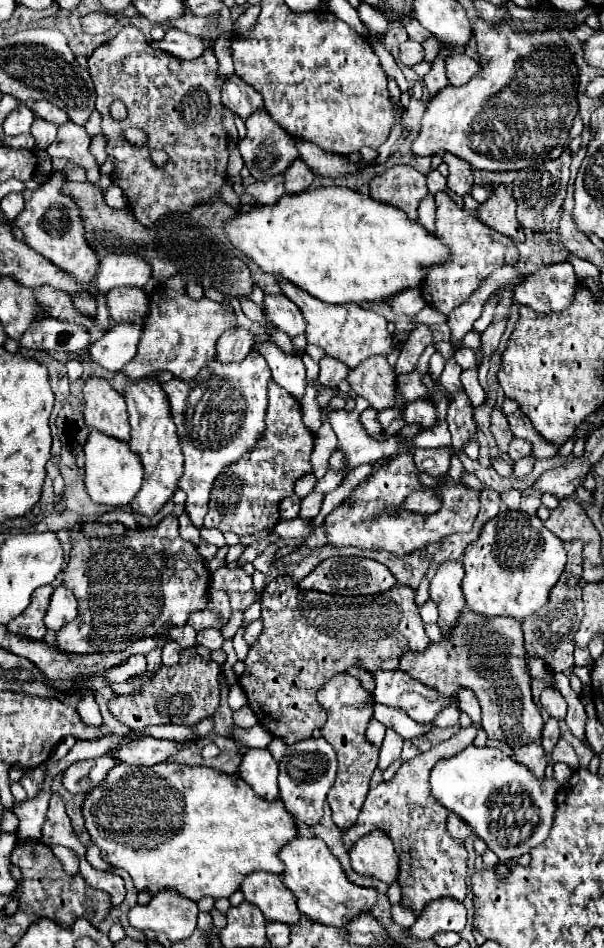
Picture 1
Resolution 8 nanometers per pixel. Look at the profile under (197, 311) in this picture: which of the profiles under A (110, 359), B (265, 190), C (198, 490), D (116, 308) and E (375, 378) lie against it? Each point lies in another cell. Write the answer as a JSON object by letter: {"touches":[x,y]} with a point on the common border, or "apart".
{"A":{"touches":[137,347]},"B":"apart","C":{"touches":[195,375]},"D":{"touches":[147,311]},"E":"apart"}

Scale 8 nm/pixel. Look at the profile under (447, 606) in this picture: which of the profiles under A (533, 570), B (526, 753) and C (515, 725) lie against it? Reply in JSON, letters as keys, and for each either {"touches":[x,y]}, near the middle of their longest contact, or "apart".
{"A":{"touches":[461,583]},"B":"apart","C":{"touches":[455,624]}}

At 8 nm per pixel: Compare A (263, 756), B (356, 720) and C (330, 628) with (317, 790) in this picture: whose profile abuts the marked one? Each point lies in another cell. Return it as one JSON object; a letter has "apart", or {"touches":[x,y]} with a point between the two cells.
{"A":{"touches":[277,780]},"B":{"touches":[336,766]},"C":{"touches":[300,740]}}

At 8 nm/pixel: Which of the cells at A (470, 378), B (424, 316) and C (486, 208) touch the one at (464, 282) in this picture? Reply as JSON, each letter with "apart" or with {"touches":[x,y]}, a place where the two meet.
{"A":"apart","B":{"touches":[436,310]},"C":{"touches":[494,228]}}

